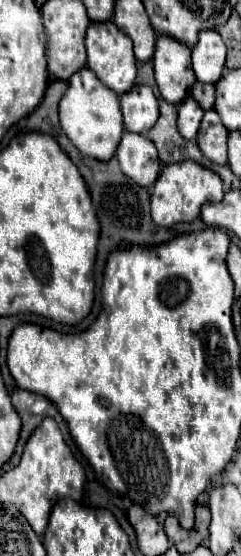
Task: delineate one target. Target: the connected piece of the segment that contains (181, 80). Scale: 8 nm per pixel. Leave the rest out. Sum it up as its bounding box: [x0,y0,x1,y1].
[153,35,195,105]

